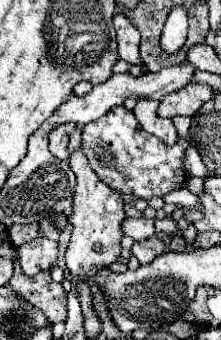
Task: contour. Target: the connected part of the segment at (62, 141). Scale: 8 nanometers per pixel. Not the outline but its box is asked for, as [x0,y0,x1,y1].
[50,123,76,159]

